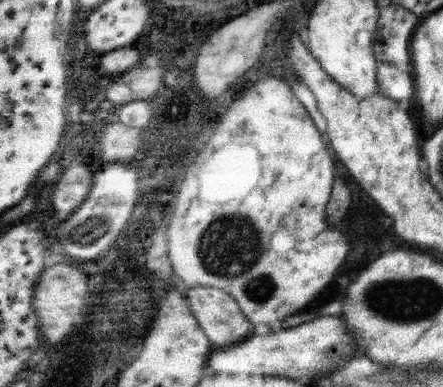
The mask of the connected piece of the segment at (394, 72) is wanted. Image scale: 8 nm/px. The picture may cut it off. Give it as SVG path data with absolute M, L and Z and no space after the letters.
M379 62L376 65L376 81L378 90L385 96L398 100L411 100L414 91L414 78L411 71L403 72L398 66L388 62Z

